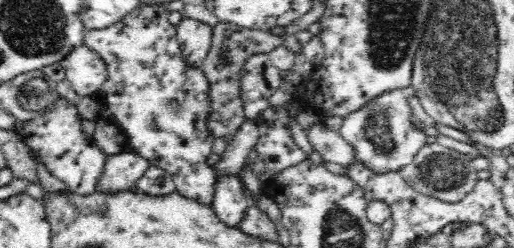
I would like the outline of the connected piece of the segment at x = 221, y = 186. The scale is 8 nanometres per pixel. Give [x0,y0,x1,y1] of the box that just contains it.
[211,174,251,230]

